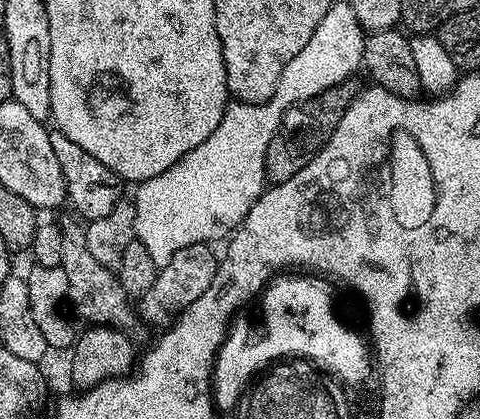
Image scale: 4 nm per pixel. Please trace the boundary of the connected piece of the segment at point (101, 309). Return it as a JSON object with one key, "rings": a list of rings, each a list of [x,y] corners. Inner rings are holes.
{"rings":[[[74,215],[71,216],[58,221],[62,243],[59,267],[65,270],[65,278],[69,282],[67,300],[70,307],[72,304],[76,314],[87,320],[83,322],[88,325],[116,328],[119,332],[126,332],[138,338],[143,332],[144,325],[133,307],[132,297],[128,296],[121,286],[118,275],[112,269],[101,266],[97,258],[93,258],[93,253],[89,251],[86,227]]]}

